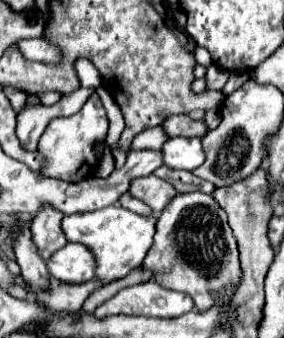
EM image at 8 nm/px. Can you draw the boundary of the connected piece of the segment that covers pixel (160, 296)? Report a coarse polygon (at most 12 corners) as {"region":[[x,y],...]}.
{"region":[[155,281],[121,289],[95,309],[109,315],[179,317],[193,309],[185,293]]}

